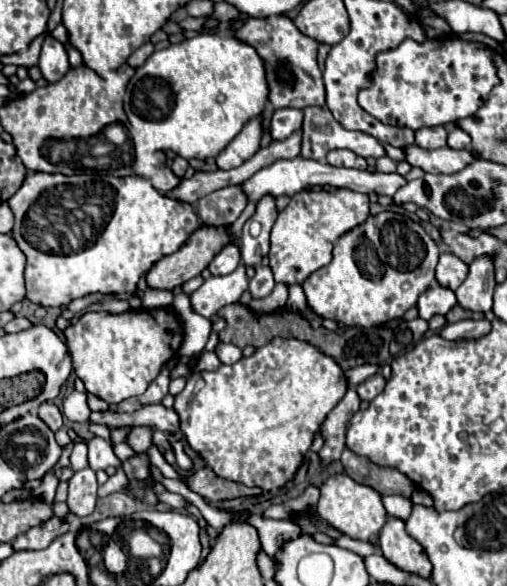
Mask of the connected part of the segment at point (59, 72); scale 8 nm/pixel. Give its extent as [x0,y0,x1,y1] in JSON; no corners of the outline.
[38,35,70,83]

